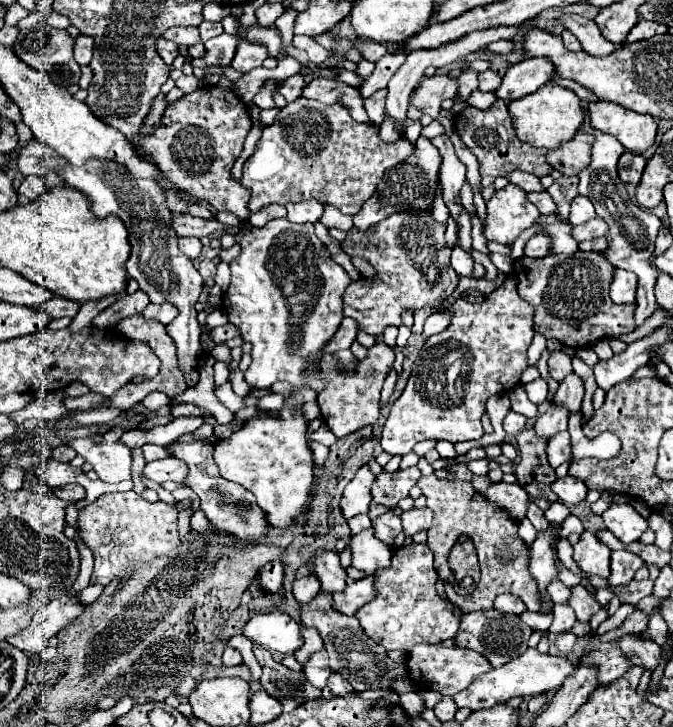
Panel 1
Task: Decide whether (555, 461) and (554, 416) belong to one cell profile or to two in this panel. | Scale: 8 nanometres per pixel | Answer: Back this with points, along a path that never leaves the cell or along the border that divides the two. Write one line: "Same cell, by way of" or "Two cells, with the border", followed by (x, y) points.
Two cells, with the border (548, 439), (554, 436), (554, 434), (557, 434), (558, 432), (563, 432), (567, 429)

